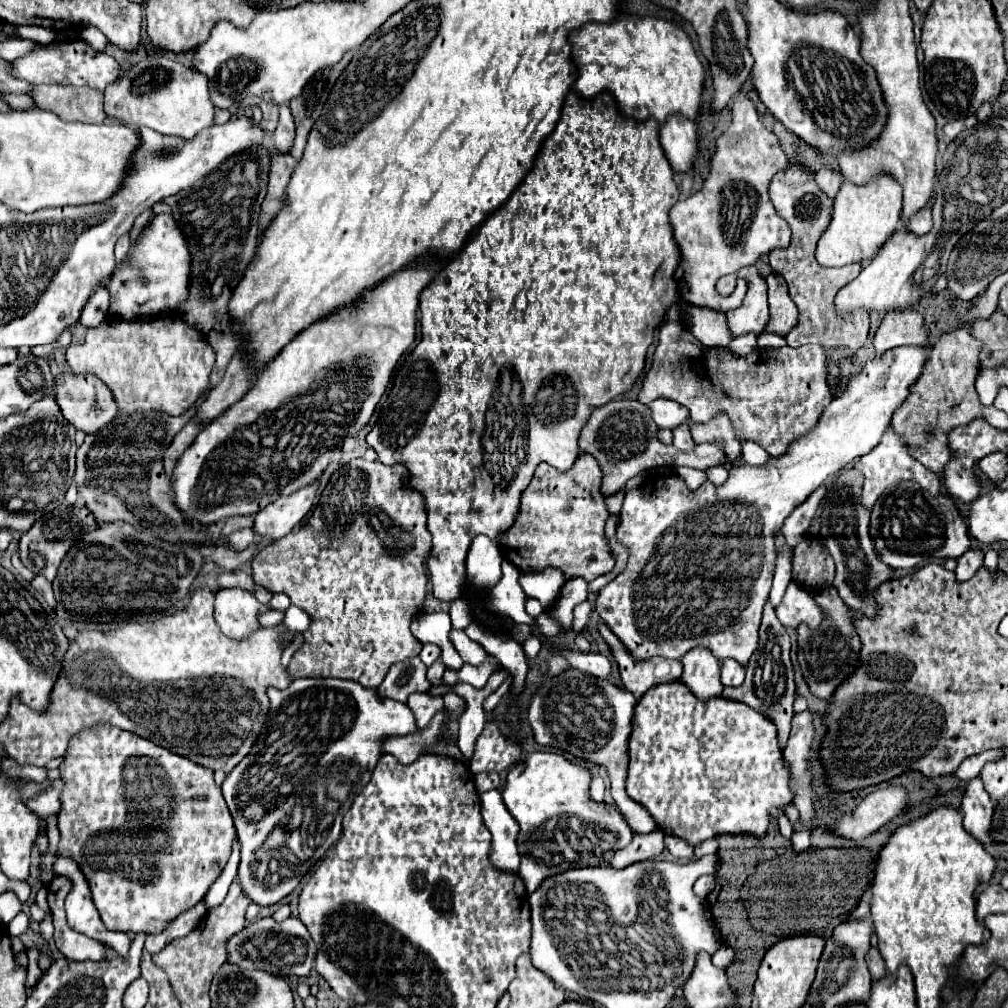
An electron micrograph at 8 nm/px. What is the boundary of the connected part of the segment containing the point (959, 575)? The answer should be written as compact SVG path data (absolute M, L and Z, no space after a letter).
M968 549L960 559L958 559L958 567L956 567L956 579L958 581L968 581L976 575L976 571L984 565L984 551L982 549Z

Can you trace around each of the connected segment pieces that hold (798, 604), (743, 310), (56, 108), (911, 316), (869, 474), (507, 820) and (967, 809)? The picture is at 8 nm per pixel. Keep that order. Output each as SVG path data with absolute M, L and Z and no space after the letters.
M790 581L786 595L776 607L776 617L784 627L798 629L800 625L808 625L810 629L816 629L822 621L822 607L814 601L810 589L798 585L798 581Z
M755 266L742 268L738 277L746 279L748 291L742 307L726 313L728 325L734 335L760 335L764 333L766 321L769 320L769 305L766 280Z
M34 85L30 97L38 109L46 109L64 121L104 123L104 93L98 89L70 87L70 85Z
M906 309L904 313L886 313L874 335L874 349L876 355L882 355L888 349L902 345L928 345L928 337L926 321L916 309Z
M892 425L886 429L884 439L882 439L868 455L862 455L862 457L856 461L854 469L864 475L862 507L864 507L868 513L872 513L878 497L880 497L888 487L896 485L896 483L900 483L900 481L906 481L906 479L916 481L922 489L928 489L930 493L934 493L934 497L940 497L940 493L942 493L942 481L940 481L940 477L934 475L932 471L928 471L920 461L916 461L916 459L910 455L910 451L906 449L906 441L902 441L902 435L894 433L894 427L892 427Z
M500 789L488 791L480 797L482 801L482 817L492 833L492 849L490 849L490 861L502 869L502 871L518 871L520 855L518 855L518 823L514 817L510 817L510 811L506 809L502 801Z
M976 777L968 781L964 799L964 829L974 835L982 845L992 845L990 841L990 819L994 815L994 803L982 787L982 779Z

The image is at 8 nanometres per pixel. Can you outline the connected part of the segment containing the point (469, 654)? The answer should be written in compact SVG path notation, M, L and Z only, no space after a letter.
M452 631L450 633L450 641L454 643L454 647L458 649L460 657L464 659L464 663L472 663L472 665L480 665L488 659L486 649L482 649L482 645L474 643L472 639L466 637L466 633L462 631Z

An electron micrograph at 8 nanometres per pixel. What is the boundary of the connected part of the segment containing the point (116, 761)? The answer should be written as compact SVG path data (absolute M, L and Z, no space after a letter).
M98 725L70 739L60 771L66 785L62 789L62 811L58 817L58 853L74 857L86 873L94 905L106 929L124 933L146 931L154 935L170 919L204 899L208 887L226 865L236 837L234 819L208 769L140 735L112 725Z

